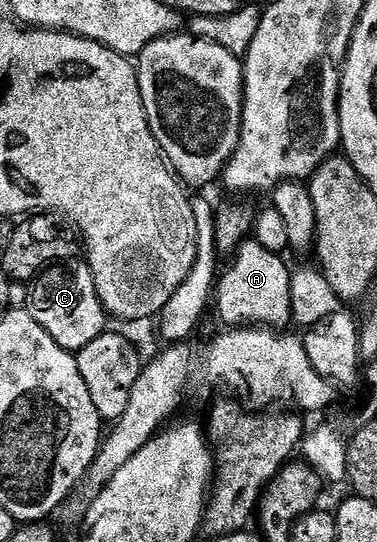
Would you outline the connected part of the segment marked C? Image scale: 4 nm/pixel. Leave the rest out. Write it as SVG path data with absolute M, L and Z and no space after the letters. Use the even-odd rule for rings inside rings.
M51 265L39 273L29 284L30 304L28 310L36 321L65 351L77 353L84 349L96 337L100 337L106 330L108 312L98 299L94 288L94 275L89 269L69 271L66 265Z

